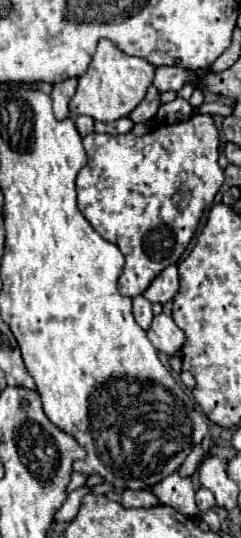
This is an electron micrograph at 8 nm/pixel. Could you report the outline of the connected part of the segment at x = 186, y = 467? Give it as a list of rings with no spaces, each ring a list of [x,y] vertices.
[[[196,445],[196,447],[192,449],[192,453],[188,455],[188,459],[184,461],[184,465],[178,469],[178,473],[184,477],[192,476],[192,473],[197,470],[202,460],[202,455],[204,455],[202,445]]]

